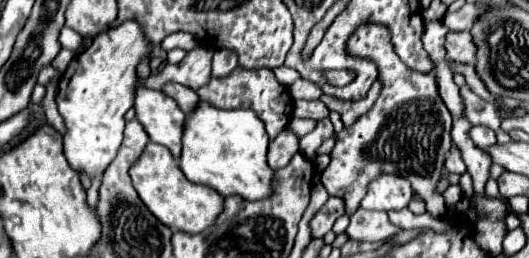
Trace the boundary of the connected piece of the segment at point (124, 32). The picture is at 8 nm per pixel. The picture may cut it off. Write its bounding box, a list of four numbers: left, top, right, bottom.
[57,22,151,180]

